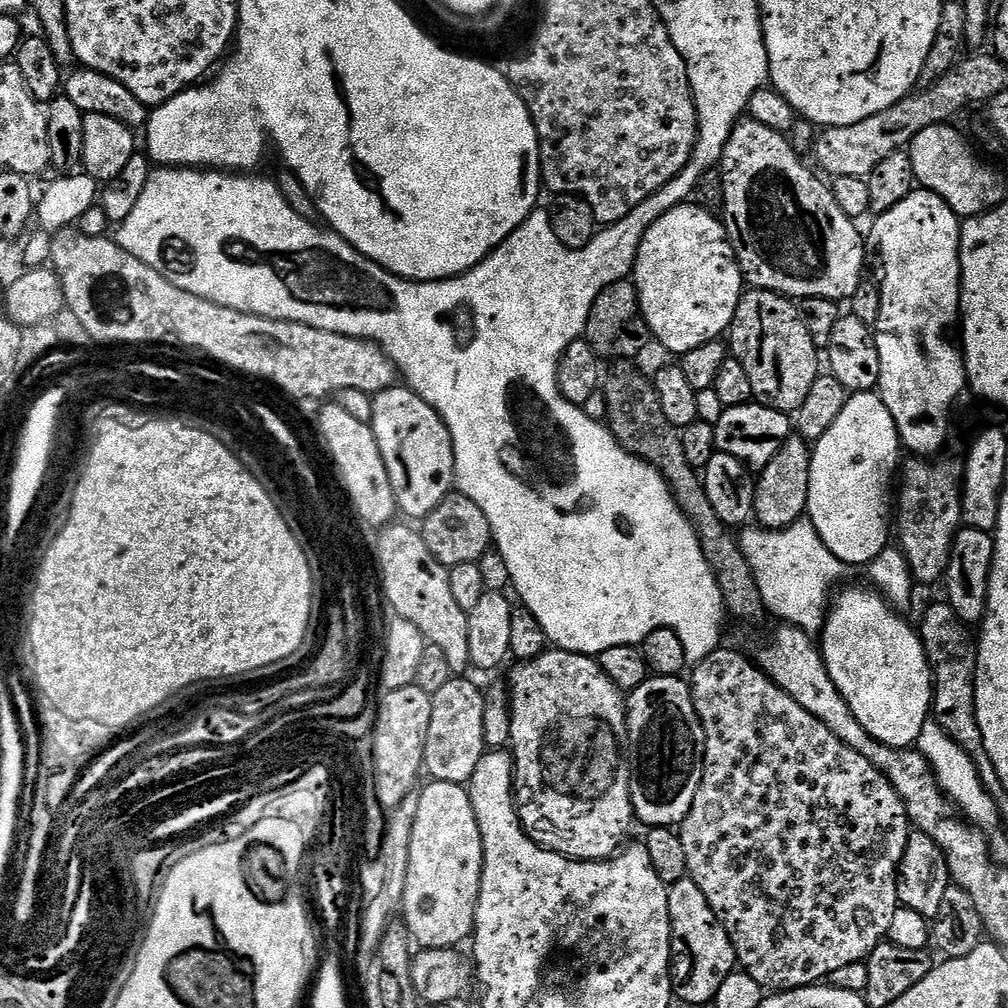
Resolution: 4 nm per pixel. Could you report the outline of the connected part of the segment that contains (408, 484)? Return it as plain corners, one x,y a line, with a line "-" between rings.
393,386
375,393
371,397
373,406
373,419
372,419
372,433
374,438
378,442
378,450
382,450
382,462
386,462
386,474
390,474
390,486
394,486
394,494
396,495
396,502
401,513
404,512
408,516
417,516
417,518
423,518
433,512
441,502
444,501
445,496
449,495
453,491
454,481
456,479
456,471
452,469
454,466
454,446
452,445
452,439
450,438
450,430
444,424
444,418
441,413
438,413
432,409
425,400
425,397
418,392
412,391
407,386

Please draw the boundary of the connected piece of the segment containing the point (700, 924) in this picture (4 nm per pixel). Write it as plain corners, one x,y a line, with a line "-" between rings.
685,878
668,888
668,909
672,931
672,994
684,1004
708,1004
715,1001
722,982
737,971
736,951
718,922
714,910
706,906
706,894

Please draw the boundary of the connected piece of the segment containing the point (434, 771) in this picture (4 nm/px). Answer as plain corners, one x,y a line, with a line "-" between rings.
453,678
432,696
430,706
430,726
426,729
426,750
424,751
424,772
432,775
437,785
464,786
470,778
474,778
474,769
482,762
485,754
486,734
482,734
482,706
484,694
481,685
476,685
468,678

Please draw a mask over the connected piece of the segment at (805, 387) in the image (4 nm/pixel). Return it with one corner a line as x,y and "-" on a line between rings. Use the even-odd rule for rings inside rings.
752,288
745,291
738,302
738,310
734,310
734,318
726,333
726,344
730,349
731,359
737,360
742,366
742,370
746,370
746,375
750,378
750,390
752,391
752,399
757,404
765,404
767,408
773,408
779,412
794,414
802,406
802,402
806,402
806,394
810,394
810,386
814,386
814,382
822,375
822,352
816,347
814,338
810,334
810,330
806,326
803,316
800,314
800,309
789,297
779,296
776,292
771,292
765,288

